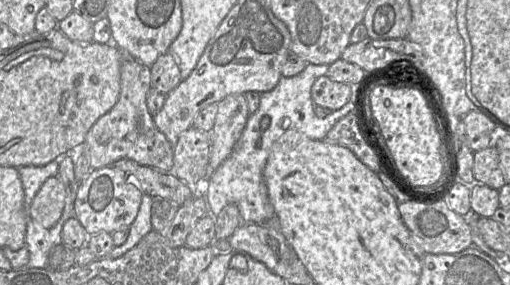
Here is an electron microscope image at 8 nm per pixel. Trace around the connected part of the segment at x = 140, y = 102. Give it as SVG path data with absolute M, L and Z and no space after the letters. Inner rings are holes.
M122 52L118 101L93 124L82 143L90 156L92 169L128 158L159 171L173 172L174 145L156 127L146 103L147 93L152 87L150 67Z

